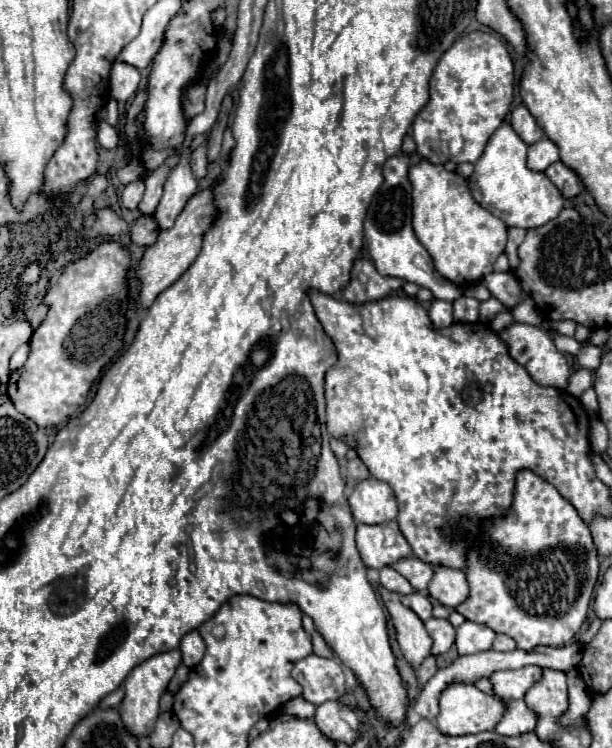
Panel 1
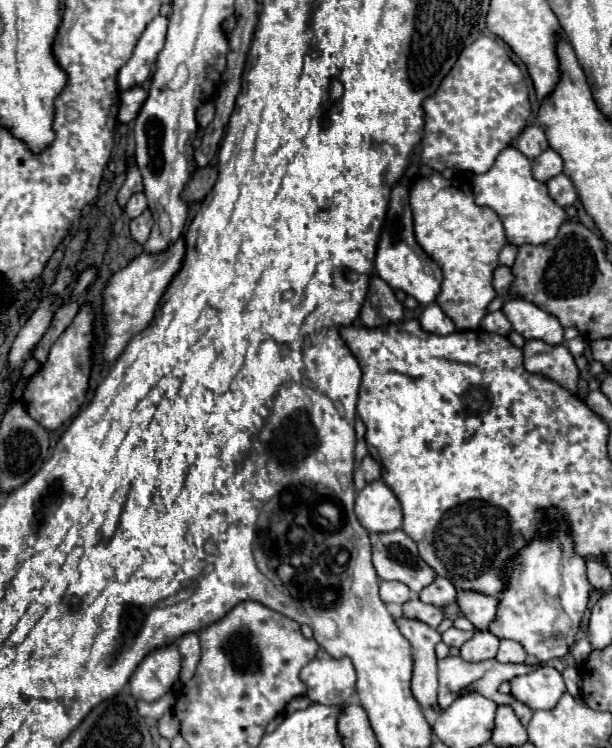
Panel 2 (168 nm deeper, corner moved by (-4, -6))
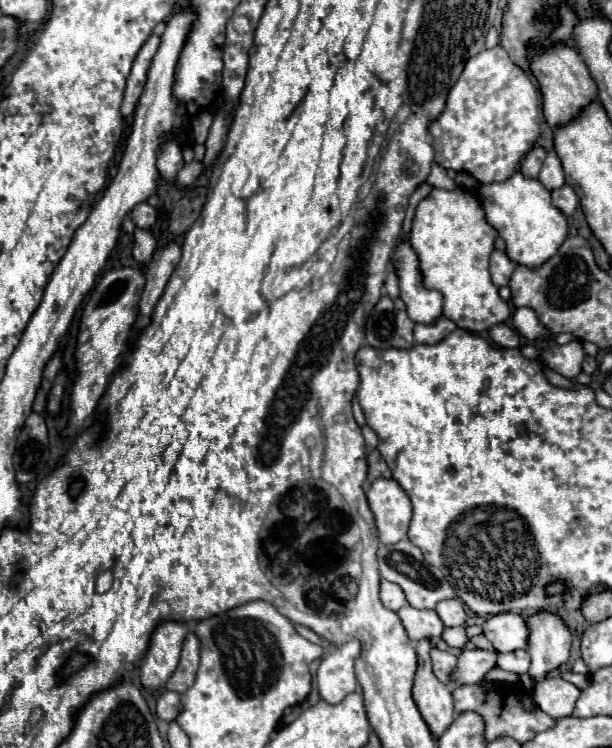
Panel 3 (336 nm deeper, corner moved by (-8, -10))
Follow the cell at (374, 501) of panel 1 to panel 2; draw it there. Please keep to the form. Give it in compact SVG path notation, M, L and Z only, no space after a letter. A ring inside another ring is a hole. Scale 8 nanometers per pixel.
M376 480L356 496L356 516L368 532L392 532L402 528L402 508L394 492Z

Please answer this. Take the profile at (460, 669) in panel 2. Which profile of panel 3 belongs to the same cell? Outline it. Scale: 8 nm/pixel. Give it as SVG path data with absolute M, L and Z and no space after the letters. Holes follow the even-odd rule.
M438 648L430 650L430 658L432 658L432 672L436 674L436 678L444 684L450 684L450 672L456 666L456 656Z

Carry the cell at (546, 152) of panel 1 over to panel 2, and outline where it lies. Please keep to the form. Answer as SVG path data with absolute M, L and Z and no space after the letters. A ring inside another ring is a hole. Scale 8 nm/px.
M544 150L536 160L534 160L534 166L532 166L532 174L536 180L540 182L548 182L550 178L554 178L556 174L562 172L562 158L552 150Z

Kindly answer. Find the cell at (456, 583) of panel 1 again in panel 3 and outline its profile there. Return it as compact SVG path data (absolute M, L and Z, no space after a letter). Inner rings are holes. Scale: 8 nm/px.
M504 612L488 618L484 624L484 636L494 644L496 652L514 652L528 646L528 624L516 612Z

